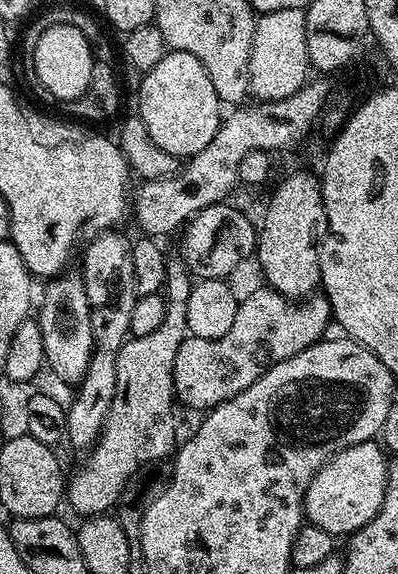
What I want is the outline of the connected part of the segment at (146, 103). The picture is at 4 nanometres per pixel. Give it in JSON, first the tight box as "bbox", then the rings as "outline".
{"bbox":[137,50,221,158],"outline":[[[168,50],[153,70],[142,73],[140,80],[143,81],[139,84],[137,115],[145,122],[149,138],[153,138],[161,150],[190,158],[213,142],[213,134],[217,134],[221,123],[221,101],[205,66],[201,66],[193,54]]]}

